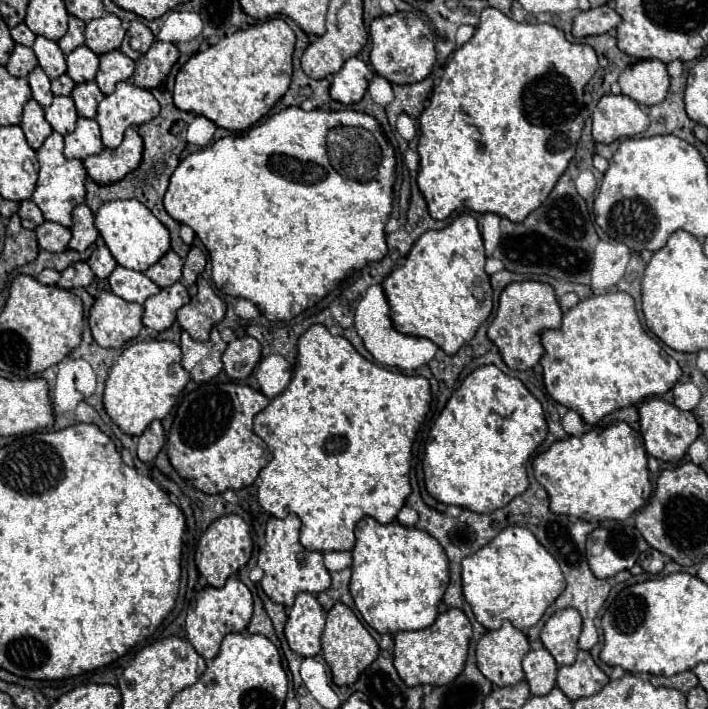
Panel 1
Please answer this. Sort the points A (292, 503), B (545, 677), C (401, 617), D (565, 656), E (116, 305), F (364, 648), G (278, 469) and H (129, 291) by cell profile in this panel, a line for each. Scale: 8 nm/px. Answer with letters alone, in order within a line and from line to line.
A G
B
C
D
E
F
H

